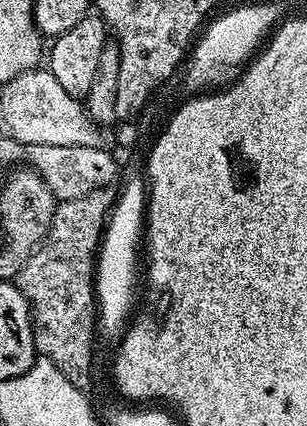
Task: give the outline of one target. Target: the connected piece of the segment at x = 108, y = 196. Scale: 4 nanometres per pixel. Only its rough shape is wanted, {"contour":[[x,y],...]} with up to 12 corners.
{"contour":[[113,186],[61,200],[18,270],[34,349],[94,383],[96,260]]}

